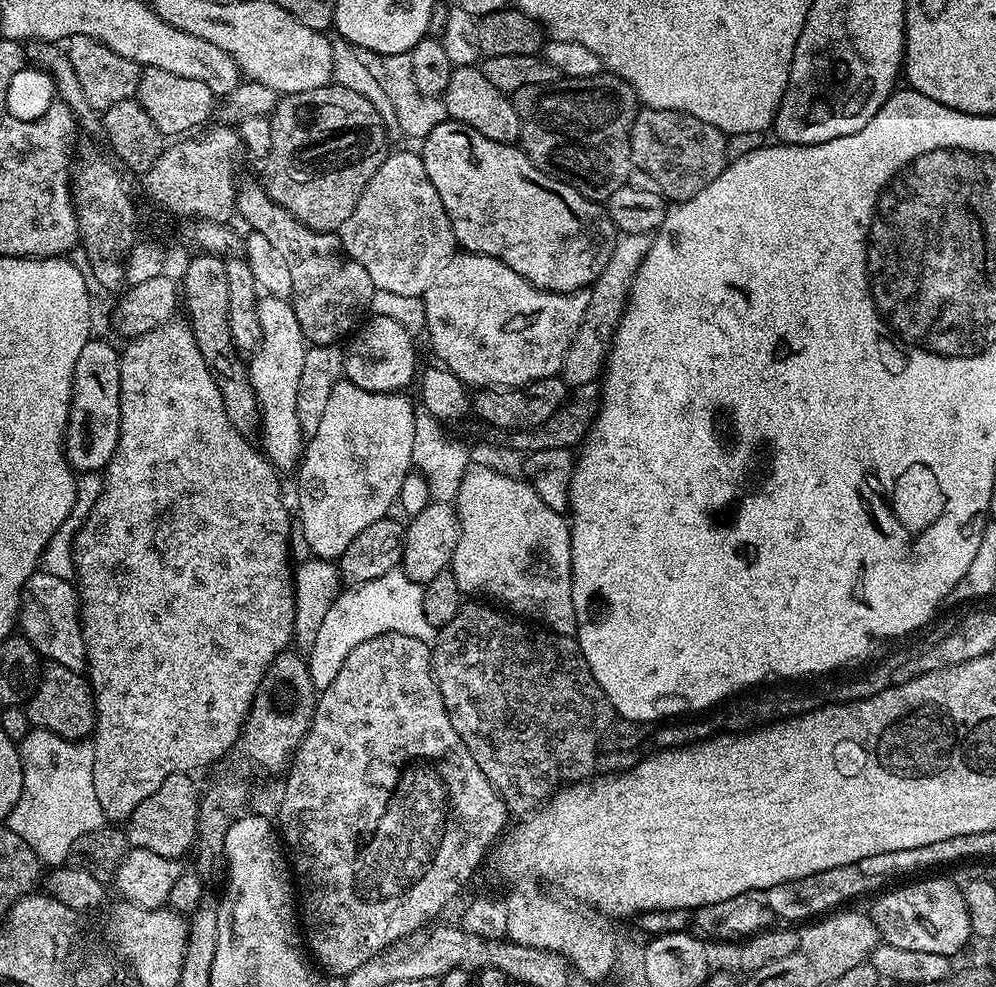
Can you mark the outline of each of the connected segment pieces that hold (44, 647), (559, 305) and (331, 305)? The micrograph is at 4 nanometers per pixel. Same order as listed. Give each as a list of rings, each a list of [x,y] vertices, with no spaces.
[[[38,570],[27,579],[20,594],[18,628],[43,659],[75,672],[87,669],[83,624],[80,621],[79,592],[75,585],[54,574]]]
[[[461,251],[450,257],[442,266],[442,270],[438,270],[438,274],[434,274],[434,282],[430,282],[430,286],[424,291],[422,303],[424,303],[424,324],[428,327],[428,340],[432,343],[437,358],[440,359],[437,361],[473,389],[507,390],[522,388],[525,384],[533,384],[536,380],[545,380],[559,373],[560,368],[564,365],[566,352],[570,350],[570,346],[578,334],[578,326],[582,326],[582,318],[586,314],[588,305],[588,292],[584,290],[567,294],[543,292],[540,288],[535,288],[526,278],[522,278],[514,270],[510,270],[510,266],[506,266],[501,260],[496,260],[492,256],[481,256],[478,252]]]
[[[252,180],[245,184],[243,181],[237,187],[236,212],[251,231],[266,234],[274,250],[282,254],[290,269],[290,303],[309,345],[335,345],[365,319],[364,311],[371,306],[377,290],[370,282],[370,274],[366,274],[358,262],[348,259],[337,233],[316,232],[306,227],[294,214],[275,204],[266,194],[263,183],[257,181],[256,184]]]

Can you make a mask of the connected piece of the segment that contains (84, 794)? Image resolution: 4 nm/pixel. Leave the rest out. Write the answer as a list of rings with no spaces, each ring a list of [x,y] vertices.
[[[33,727],[26,738],[19,741],[20,761],[22,762],[22,794],[12,808],[6,821],[10,830],[34,850],[41,865],[60,866],[71,857],[72,847],[77,838],[82,838],[95,828],[105,827],[106,817],[102,806],[98,806],[98,794],[94,794],[94,754],[92,744],[79,740],[67,740],[48,728]]]

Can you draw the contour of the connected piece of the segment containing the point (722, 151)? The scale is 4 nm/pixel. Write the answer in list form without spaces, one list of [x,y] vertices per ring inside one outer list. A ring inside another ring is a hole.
[[[641,107],[630,138],[632,163],[653,180],[651,183],[661,196],[672,202],[689,200],[698,190],[710,186],[728,165],[728,139],[725,133],[710,126],[710,122],[702,122],[702,118],[678,110]]]

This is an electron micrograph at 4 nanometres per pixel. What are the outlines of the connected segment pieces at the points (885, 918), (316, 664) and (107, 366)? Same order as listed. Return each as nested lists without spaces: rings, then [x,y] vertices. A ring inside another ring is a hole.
[[[936,878],[933,884],[920,884],[920,888],[909,888],[905,883],[887,892],[880,894],[885,896],[877,895],[876,905],[870,908],[883,943],[902,946],[902,950],[926,950],[926,954],[956,958],[968,940],[973,939],[970,910],[966,910],[966,898],[956,880]]]
[[[393,570],[374,578],[365,584],[348,586],[341,591],[340,597],[330,606],[322,626],[318,629],[318,638],[309,649],[306,659],[310,678],[317,690],[322,690],[338,678],[342,662],[350,658],[350,650],[362,642],[387,632],[410,634],[424,644],[431,645],[438,635],[438,629],[430,626],[426,613],[422,610],[424,585],[414,582],[402,570]]]
[[[89,338],[78,354],[66,433],[68,465],[77,473],[107,468],[120,433],[120,352],[104,340]]]

